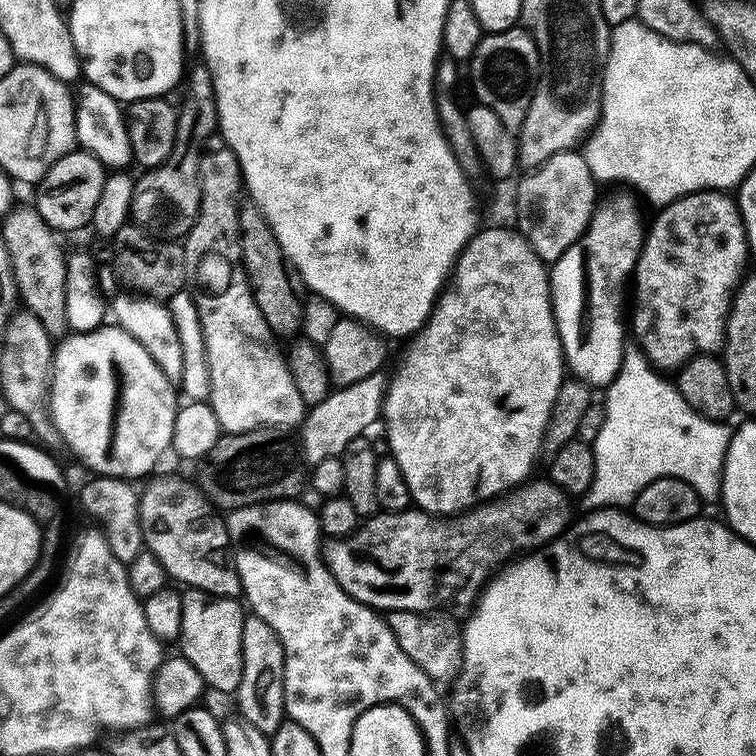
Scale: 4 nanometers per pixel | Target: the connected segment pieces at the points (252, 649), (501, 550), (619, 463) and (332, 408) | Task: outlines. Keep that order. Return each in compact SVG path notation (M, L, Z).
M254 614L245 615L242 626L242 682L234 693L234 700L244 723L254 726L259 732L277 732L285 723L282 642L278 642L278 634Z
M547 478L536 479L529 479L511 492L485 502L457 518L437 518L423 510L381 511L375 516L367 517L351 540L334 540L327 545L328 569L339 582L340 589L359 604L367 604L373 610L428 614L440 610L436 608L443 604L457 604L458 607L467 609L475 605L485 585L513 557L539 549L567 529L570 523L570 502L566 494Z
M625 347L624 357L616 377L607 385L608 400L603 401L604 421L598 438L591 444L594 454L594 482L582 497L585 509L619 508L631 505L636 495L650 482L663 476L685 480L705 501L714 501L721 495L721 476L724 470L724 455L728 453L730 428L695 412L682 398L675 383L663 380L661 373L650 363L639 347Z
M383 371L362 378L362 382L354 382L329 391L328 397L320 404L311 405L307 409L299 429L302 455L305 461L317 464L331 456L340 456L344 448L354 438L364 436L372 423L379 421L384 406L384 393L388 391L389 377Z

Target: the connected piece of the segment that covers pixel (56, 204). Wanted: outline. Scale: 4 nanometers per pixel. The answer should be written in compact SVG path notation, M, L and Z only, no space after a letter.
M73 150L54 166L35 185L36 201L34 207L38 215L57 233L76 232L87 225L94 214L94 206L98 206L98 197L102 195L102 186L106 175L106 166L96 156L83 150Z

